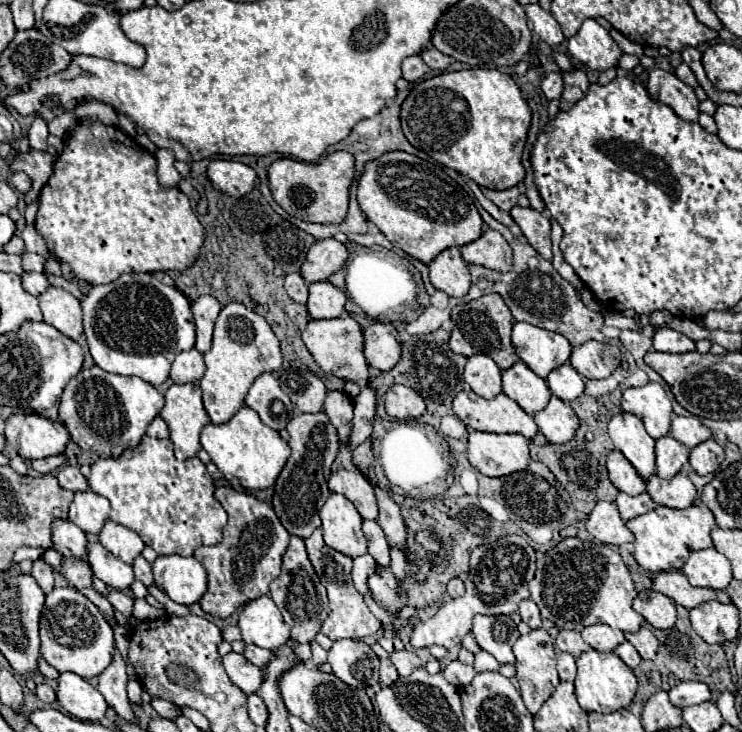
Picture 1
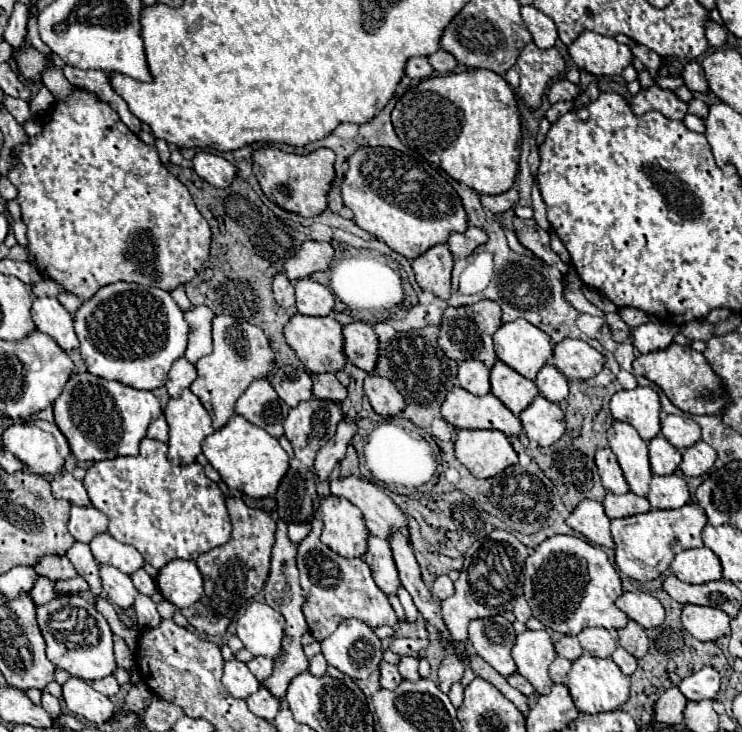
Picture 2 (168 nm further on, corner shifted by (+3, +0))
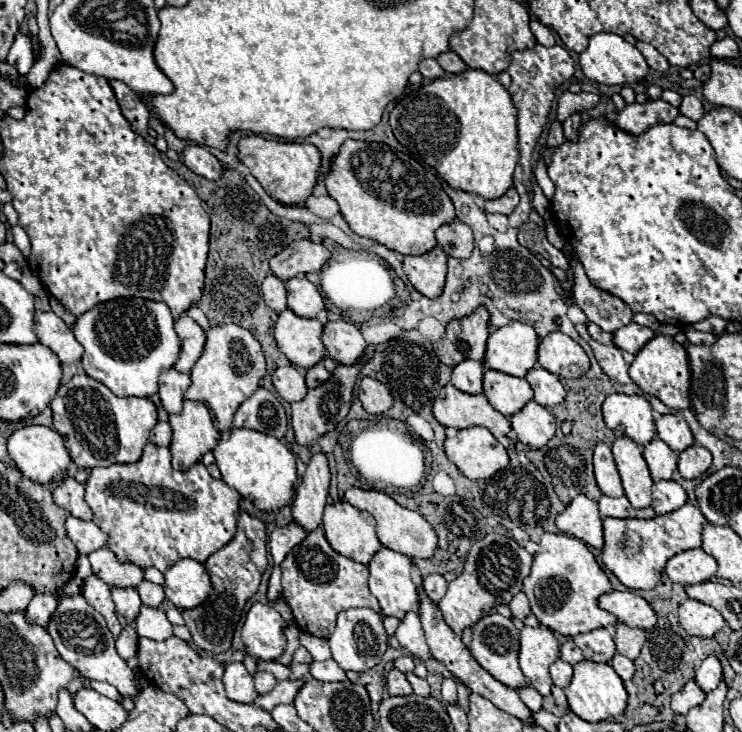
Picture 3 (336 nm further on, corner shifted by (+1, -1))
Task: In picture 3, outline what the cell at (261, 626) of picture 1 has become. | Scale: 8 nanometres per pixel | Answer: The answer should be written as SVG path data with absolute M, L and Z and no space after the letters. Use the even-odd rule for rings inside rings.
M254 604L242 626L246 652L260 660L276 660L286 648L286 622L270 604Z

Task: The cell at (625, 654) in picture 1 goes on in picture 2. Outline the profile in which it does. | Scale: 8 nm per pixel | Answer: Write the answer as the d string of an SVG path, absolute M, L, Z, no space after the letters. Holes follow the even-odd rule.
M618 647L614 653L612 653L612 659L614 659L614 663L622 669L622 673L624 675L632 675L634 673L634 669L636 669L636 657L634 655L630 655L624 647Z

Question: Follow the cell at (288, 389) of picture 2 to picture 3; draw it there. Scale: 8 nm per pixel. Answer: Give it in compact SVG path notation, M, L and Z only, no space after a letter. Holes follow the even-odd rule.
M280 366L280 368L276 368L272 372L272 384L274 384L276 392L280 394L280 398L284 398L286 402L298 402L308 392L304 376L294 366Z

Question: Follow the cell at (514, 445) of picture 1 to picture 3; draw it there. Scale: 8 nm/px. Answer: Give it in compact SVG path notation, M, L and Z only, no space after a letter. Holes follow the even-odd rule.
M486 428L458 430L452 438L446 438L444 452L470 480L490 478L510 462L504 446Z

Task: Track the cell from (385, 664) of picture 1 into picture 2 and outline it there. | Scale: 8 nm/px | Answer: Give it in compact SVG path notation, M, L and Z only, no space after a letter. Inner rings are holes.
M386 661L380 663L380 673L382 673L382 675L380 675L380 685L382 685L384 689L398 687L400 681L402 681L396 665L390 665L390 663L386 663Z

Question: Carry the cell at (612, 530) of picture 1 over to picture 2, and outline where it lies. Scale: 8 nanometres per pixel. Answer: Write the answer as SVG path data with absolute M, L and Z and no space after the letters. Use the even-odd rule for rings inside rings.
M584 499L574 513L566 519L566 523L582 533L590 543L600 545L600 547L612 547L614 539L610 533L610 517L604 513L604 505L600 501L590 501Z

